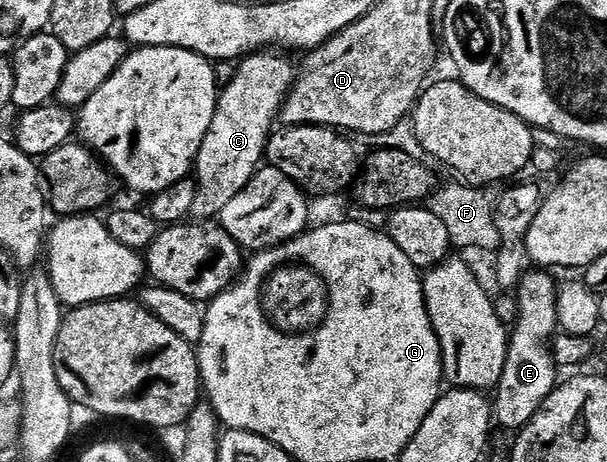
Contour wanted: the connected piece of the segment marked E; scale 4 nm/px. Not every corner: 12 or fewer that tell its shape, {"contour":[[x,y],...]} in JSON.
{"contour":[[520,285],[493,420],[522,430],[556,388],[556,293]]}

